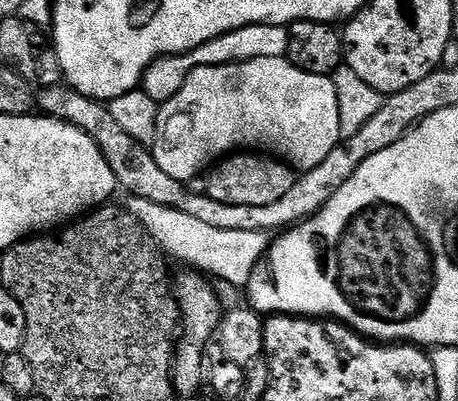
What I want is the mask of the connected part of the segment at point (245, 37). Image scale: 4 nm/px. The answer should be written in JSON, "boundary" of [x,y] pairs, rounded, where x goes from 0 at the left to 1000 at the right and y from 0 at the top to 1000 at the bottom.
{"boundary":[[[618,60],[528,65],[528,75],[502,75],[424,125],[402,130],[395,140],[360,140],[358,147],[341,152],[312,195],[310,224],[328,234],[328,244],[336,244],[343,259],[354,262],[371,244],[380,244],[389,224],[397,224],[397,204],[406,204],[417,180],[441,165],[517,160],[520,155],[546,155],[555,145],[622,145],[629,137],[631,115],[629,70]]]}

